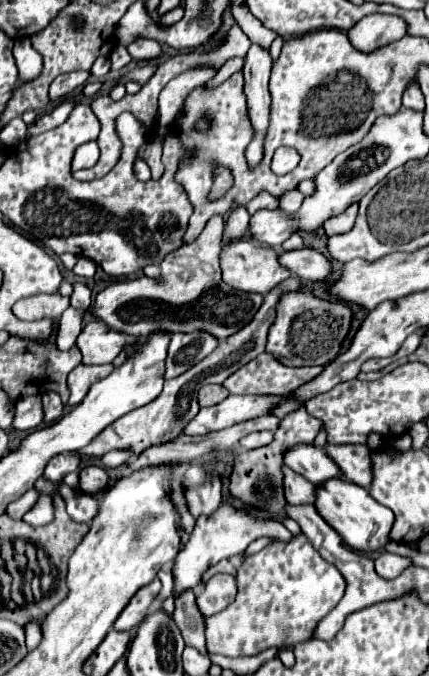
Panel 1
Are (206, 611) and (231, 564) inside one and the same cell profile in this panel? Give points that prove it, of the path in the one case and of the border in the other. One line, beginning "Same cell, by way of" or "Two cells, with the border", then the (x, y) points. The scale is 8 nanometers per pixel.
Two cells, with the border (201, 585), (205, 584), (211, 577), (213, 577), (213, 575), (219, 573), (228, 573), (236, 576)

